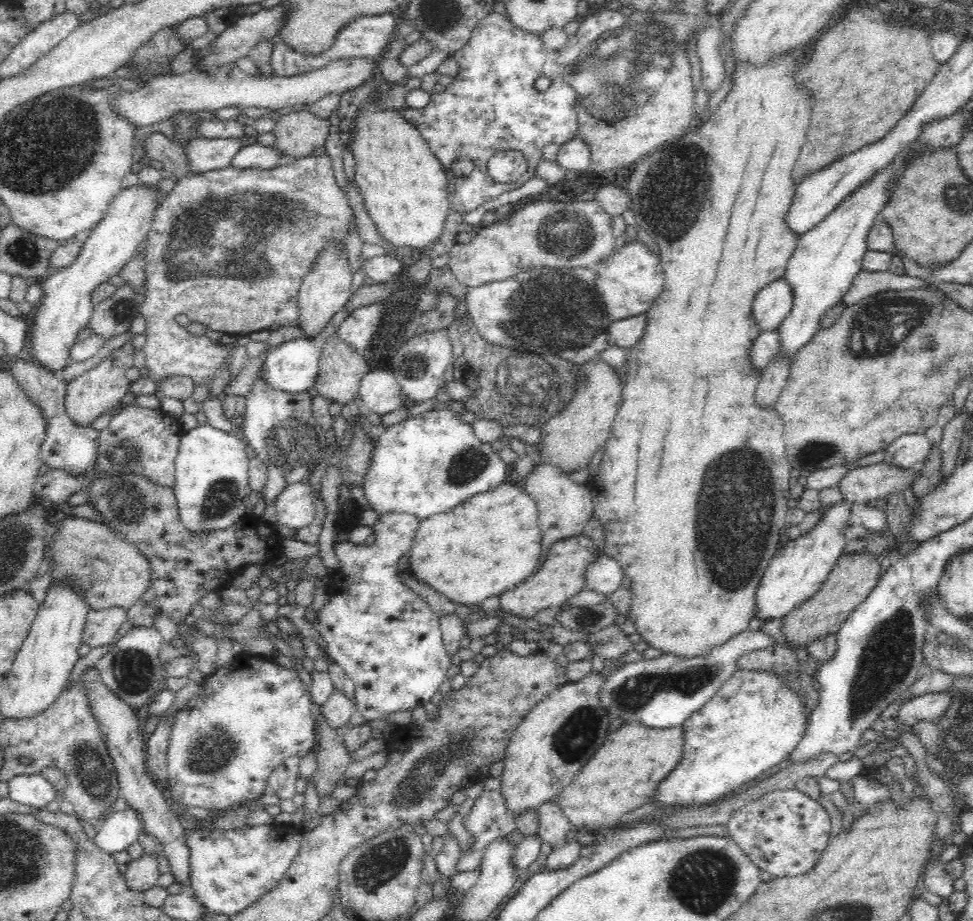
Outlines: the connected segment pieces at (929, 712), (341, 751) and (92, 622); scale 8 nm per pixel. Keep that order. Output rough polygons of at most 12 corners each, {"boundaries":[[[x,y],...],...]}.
{"boundaries":[[[951,690],[924,693],[899,703],[899,722],[936,722]],[[328,721],[318,722],[314,786],[332,794],[352,761]],[[119,606],[88,610],[82,641],[106,648],[126,628]]]}

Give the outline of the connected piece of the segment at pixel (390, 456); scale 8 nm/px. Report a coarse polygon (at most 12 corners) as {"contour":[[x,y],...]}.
{"contour":[[452,410],[386,428],[363,491],[420,520],[504,481]]}

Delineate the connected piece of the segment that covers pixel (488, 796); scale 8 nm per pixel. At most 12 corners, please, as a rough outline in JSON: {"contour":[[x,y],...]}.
{"contour":[[485,789],[461,825],[473,836],[457,874],[477,870],[486,845],[516,830],[498,789]]}

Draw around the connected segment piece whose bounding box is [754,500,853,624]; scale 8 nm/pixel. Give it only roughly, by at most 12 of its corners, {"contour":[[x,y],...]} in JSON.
{"contour":[[844,500],[780,547],[756,590],[762,624],[814,596],[844,552]]}

